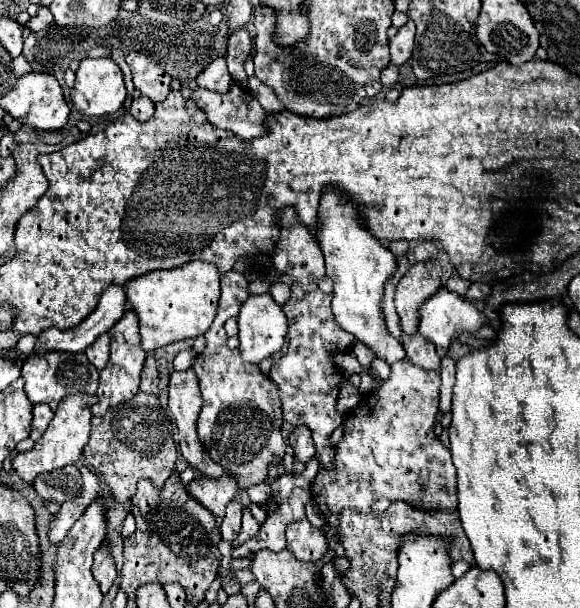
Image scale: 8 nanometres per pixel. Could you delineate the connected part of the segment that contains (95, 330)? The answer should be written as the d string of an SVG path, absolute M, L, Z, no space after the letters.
M110 286L100 296L100 302L96 310L78 326L70 330L58 330L58 328L46 328L42 336L36 338L36 346L32 350L38 354L46 352L84 352L100 334L108 332L124 314L126 298L124 288Z

